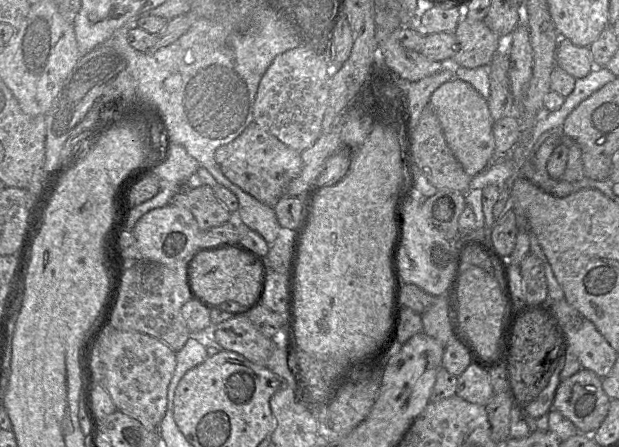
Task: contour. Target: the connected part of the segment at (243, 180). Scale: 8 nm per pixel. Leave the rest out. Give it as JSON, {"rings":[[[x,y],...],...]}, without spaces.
{"rings":[[[255,122],[233,140],[231,146],[231,155],[220,167],[233,184],[270,207],[274,207],[282,196],[287,196],[287,186],[301,171],[301,152],[288,147]]]}

